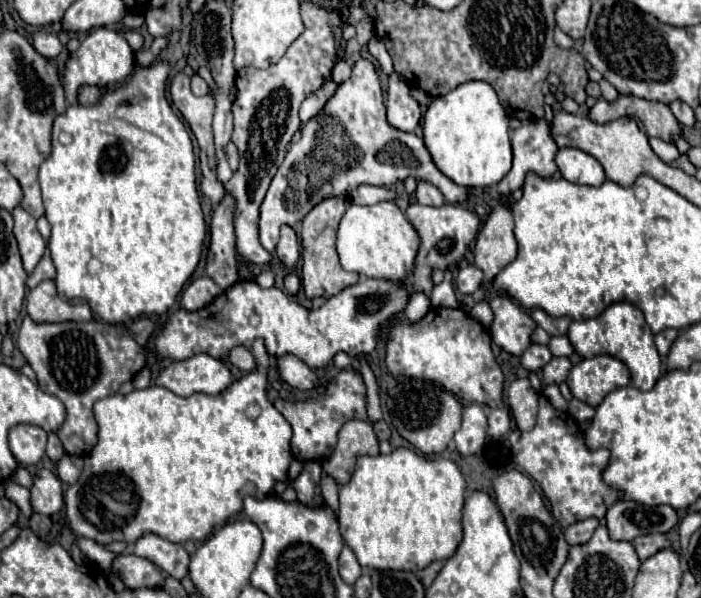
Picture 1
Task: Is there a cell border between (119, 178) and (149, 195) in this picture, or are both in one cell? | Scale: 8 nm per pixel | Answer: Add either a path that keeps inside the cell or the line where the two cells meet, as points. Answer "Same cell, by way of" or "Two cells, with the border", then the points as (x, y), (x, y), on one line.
Same cell, by way of (138, 198)

